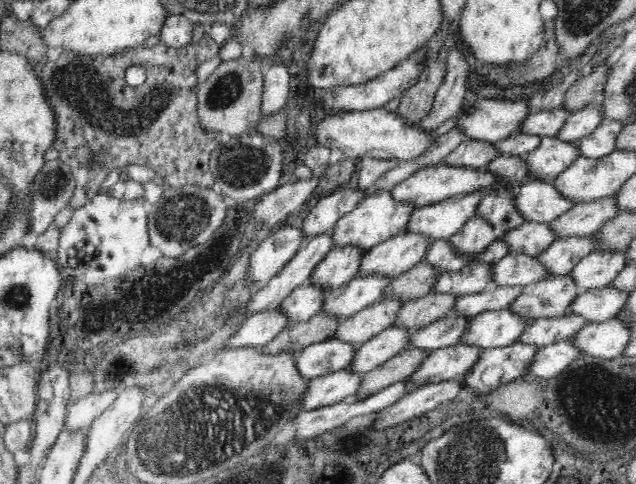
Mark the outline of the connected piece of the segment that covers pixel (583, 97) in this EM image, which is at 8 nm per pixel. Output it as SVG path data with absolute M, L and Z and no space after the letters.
M605 59L598 67L594 67L588 75L572 80L572 84L564 95L563 102L568 106L568 110L573 112L581 107L602 102L604 87L606 87L612 73L613 67L608 59Z

